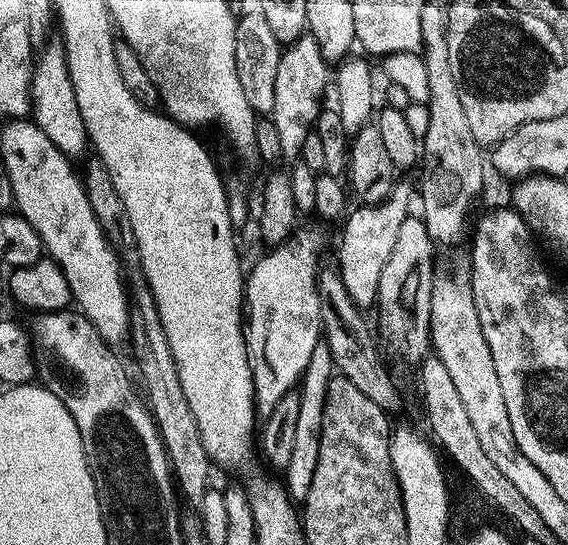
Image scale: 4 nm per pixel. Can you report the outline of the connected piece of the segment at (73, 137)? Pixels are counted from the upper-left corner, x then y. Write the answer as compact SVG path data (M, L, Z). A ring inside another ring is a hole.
M49 46L35 64L32 77L32 110L36 126L42 129L42 133L46 133L46 137L50 137L50 141L54 141L54 145L58 145L62 154L77 157L84 150L89 150L88 130L82 121L76 86L68 72L68 55L63 46Z

